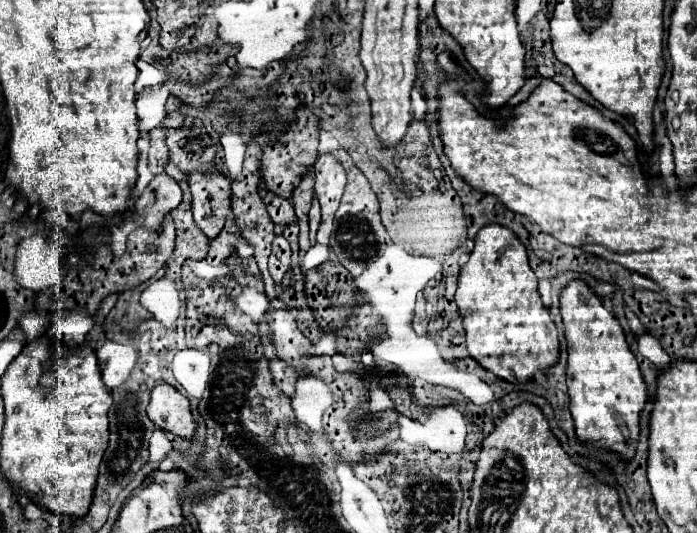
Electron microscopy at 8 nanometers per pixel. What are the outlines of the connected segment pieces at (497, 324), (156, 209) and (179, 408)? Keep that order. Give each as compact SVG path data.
M484 226L476 236L474 252L470 260L462 266L456 290L456 304L462 314L462 324L466 330L466 348L468 354L486 370L496 374L506 382L528 382L536 372L544 372L558 362L560 342L556 324L552 322L550 312L544 308L538 294L538 280L528 264L526 248L520 240L504 226Z
M166 172L154 176L142 196L136 200L136 212L130 216L134 220L142 218L142 226L158 228L162 218L182 202L180 184Z
M158 384L152 390L146 414L158 428L168 430L180 438L194 440L196 422L190 412L190 402L174 386Z

